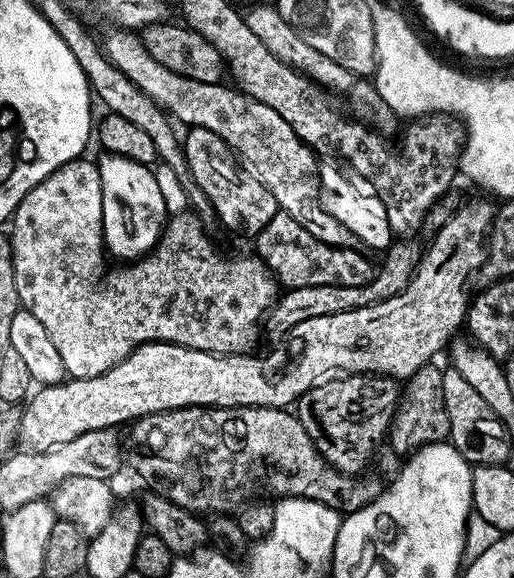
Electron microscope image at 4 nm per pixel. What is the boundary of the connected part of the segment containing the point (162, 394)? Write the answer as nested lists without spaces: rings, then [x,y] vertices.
[[[490,198],[487,199],[471,199],[464,207],[463,204],[456,206],[455,210],[451,212],[451,216],[445,221],[445,225],[434,232],[435,240],[432,241],[431,248],[428,251],[424,250],[422,252],[419,267],[415,270],[415,275],[409,281],[407,288],[401,293],[397,293],[380,303],[365,305],[361,309],[353,309],[349,313],[329,313],[329,317],[309,317],[309,321],[301,321],[292,331],[287,332],[285,338],[282,340],[282,343],[284,342],[283,347],[269,352],[268,355],[259,355],[260,353],[218,355],[212,351],[202,351],[196,347],[182,347],[180,343],[157,342],[141,344],[140,347],[135,347],[125,359],[122,359],[117,365],[113,365],[113,369],[109,369],[103,375],[89,377],[88,379],[68,378],[66,381],[40,386],[26,400],[23,408],[24,416],[21,417],[19,439],[23,443],[24,441],[27,442],[25,444],[30,450],[41,451],[47,450],[50,446],[60,444],[61,442],[67,442],[73,440],[73,438],[81,437],[82,434],[90,433],[93,430],[103,430],[106,427],[119,429],[122,423],[128,422],[127,424],[130,424],[132,421],[145,417],[146,415],[156,415],[159,411],[172,411],[173,409],[181,409],[182,407],[282,407],[287,409],[292,405],[298,404],[300,397],[305,393],[309,393],[309,389],[325,385],[331,379],[341,379],[345,375],[386,375],[395,381],[406,381],[410,379],[413,373],[417,373],[417,369],[421,369],[426,363],[432,362],[436,358],[434,355],[443,346],[444,350],[456,338],[455,330],[458,327],[462,328],[464,326],[469,306],[467,282],[473,279],[473,276],[487,259],[489,236],[492,234],[493,224],[495,222],[496,204],[491,204],[490,201],[492,202],[492,200]]]

